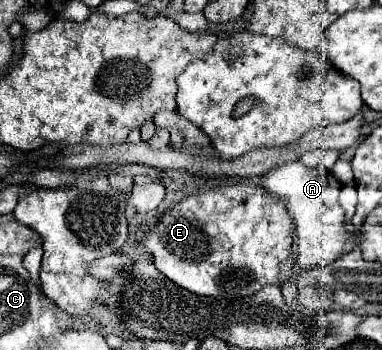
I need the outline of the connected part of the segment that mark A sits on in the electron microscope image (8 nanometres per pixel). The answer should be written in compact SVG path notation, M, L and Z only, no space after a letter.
M299 160L281 164L269 170L263 178L263 186L285 200L293 222L297 220L297 264L309 270L319 264L335 262L343 254L343 246L351 244L353 234L347 232L347 220L339 206L341 182L325 168L307 168Z

